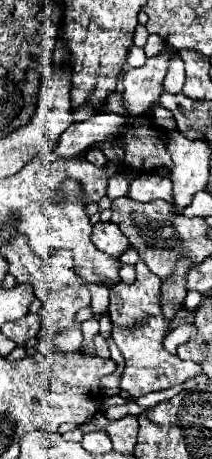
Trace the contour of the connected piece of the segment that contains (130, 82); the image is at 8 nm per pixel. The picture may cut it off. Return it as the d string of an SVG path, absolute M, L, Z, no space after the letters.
M164 48L160 54L146 60L140 68L126 68L122 74L122 88L126 108L130 114L146 114L162 94L162 80L174 58L172 48Z

